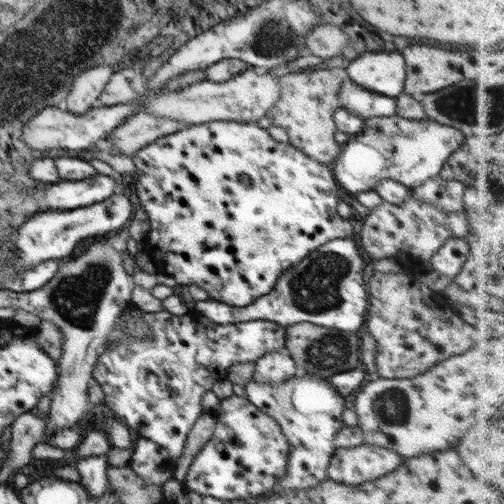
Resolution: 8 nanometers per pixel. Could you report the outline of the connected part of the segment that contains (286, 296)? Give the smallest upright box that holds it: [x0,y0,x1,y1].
[194,238,369,333]

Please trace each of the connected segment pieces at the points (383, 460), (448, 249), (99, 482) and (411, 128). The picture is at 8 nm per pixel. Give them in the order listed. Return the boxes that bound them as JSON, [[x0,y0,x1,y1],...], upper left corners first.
[[327,443,404,485],[432,237,469,280],[73,455,109,497],[330,115,465,194]]

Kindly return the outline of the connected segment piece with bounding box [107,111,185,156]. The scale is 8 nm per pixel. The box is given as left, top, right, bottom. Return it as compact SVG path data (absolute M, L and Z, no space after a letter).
M144 111L130 116L123 125L117 128L107 138L116 143L114 151L126 156L134 156L135 152L155 142L158 138L172 135L185 129L181 122L168 118L155 118Z

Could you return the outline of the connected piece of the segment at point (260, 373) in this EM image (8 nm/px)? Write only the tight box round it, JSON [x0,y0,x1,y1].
[254,346,296,383]

